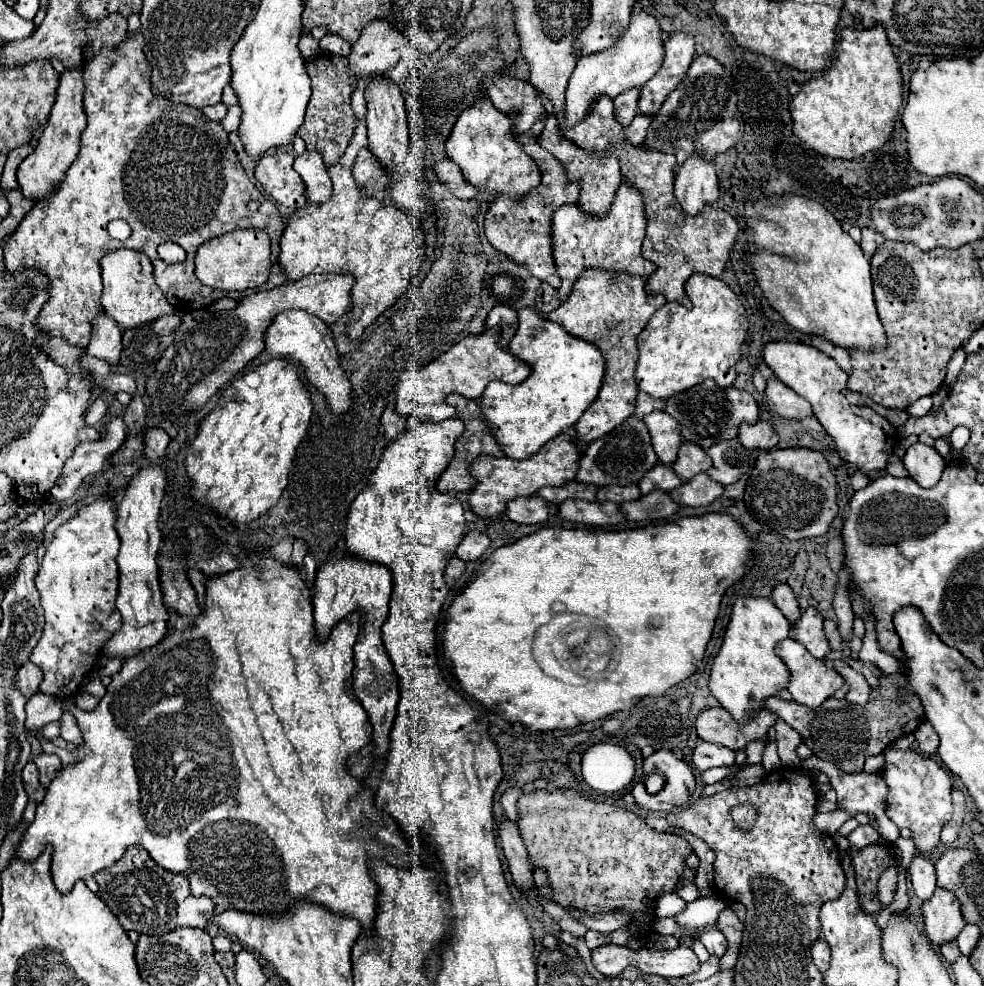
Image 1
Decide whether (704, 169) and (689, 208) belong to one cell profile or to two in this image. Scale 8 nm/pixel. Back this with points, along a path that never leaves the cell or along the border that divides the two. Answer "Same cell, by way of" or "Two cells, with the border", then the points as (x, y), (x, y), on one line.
Same cell, by way of (692, 203)

